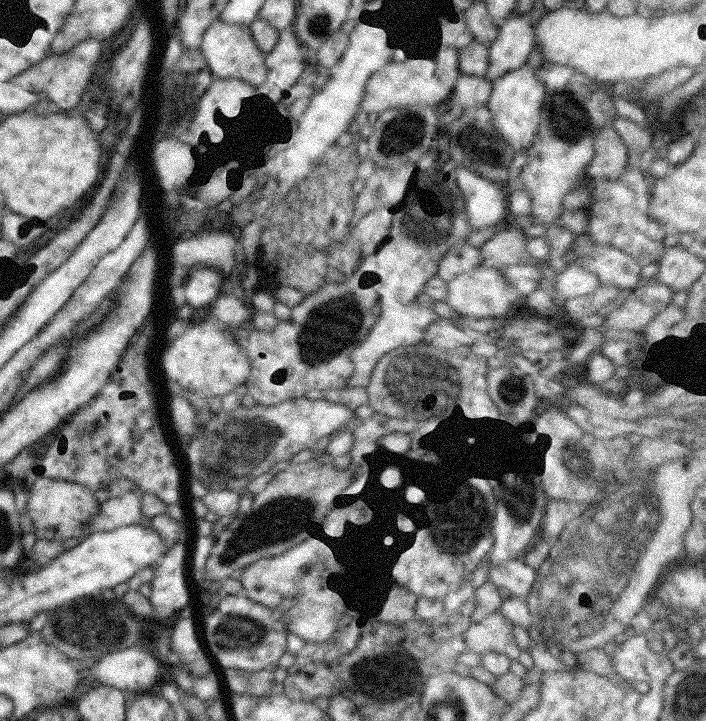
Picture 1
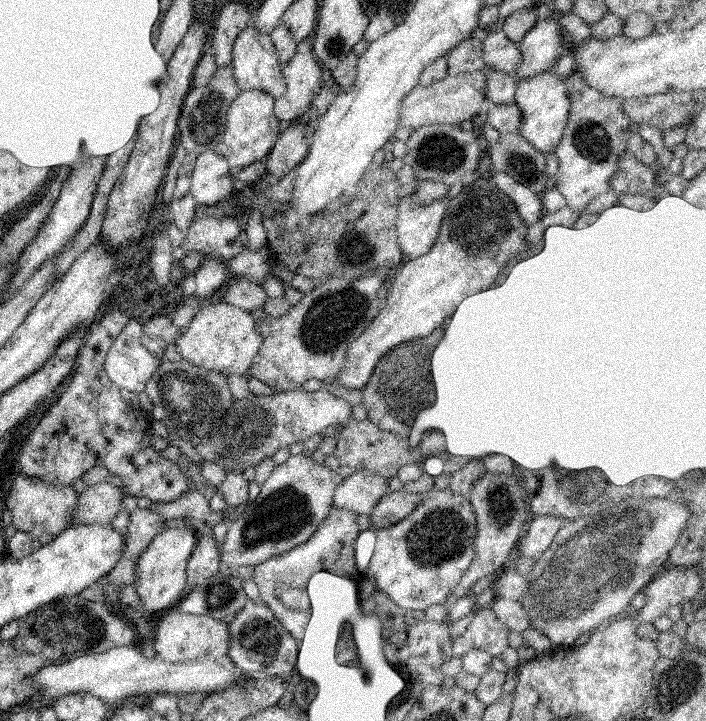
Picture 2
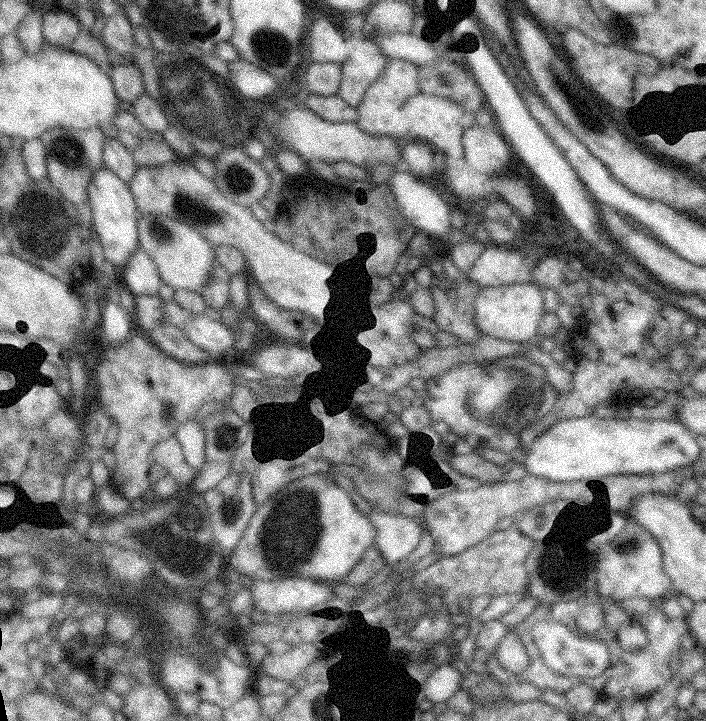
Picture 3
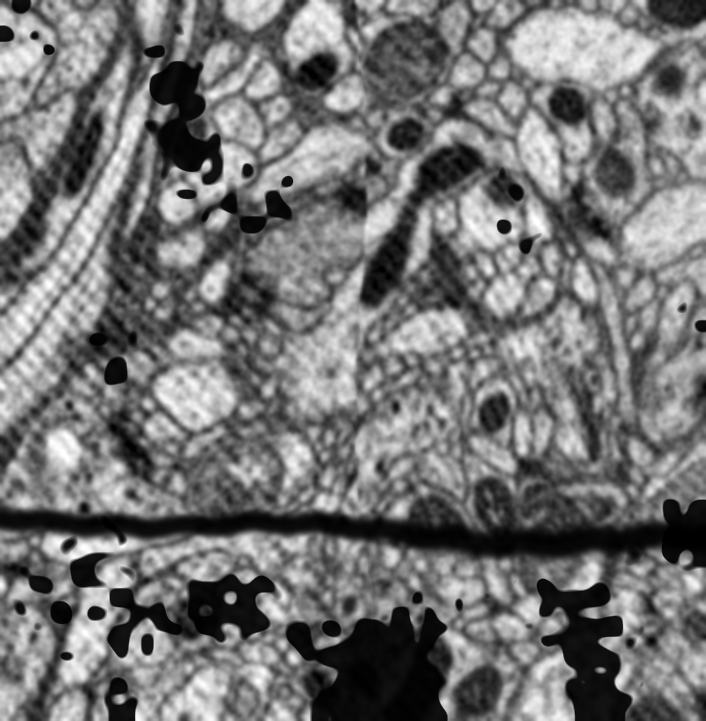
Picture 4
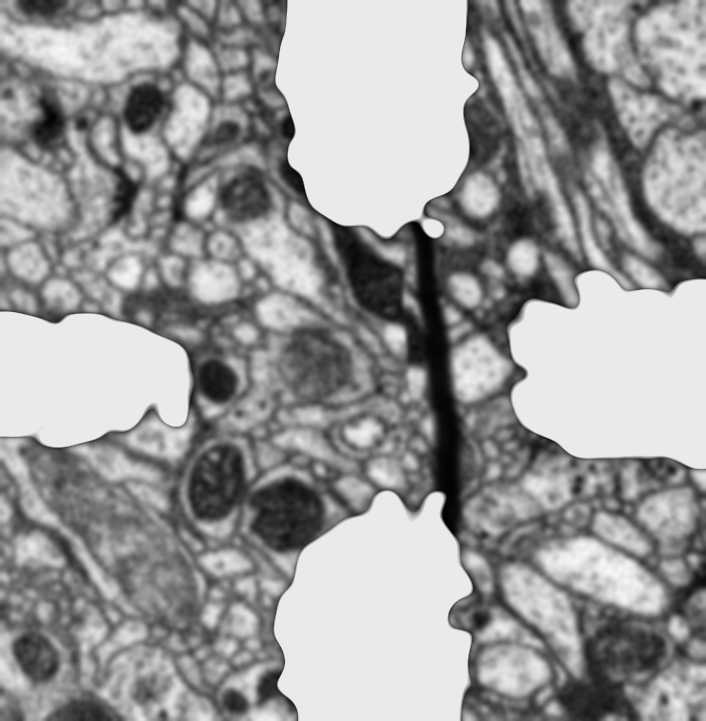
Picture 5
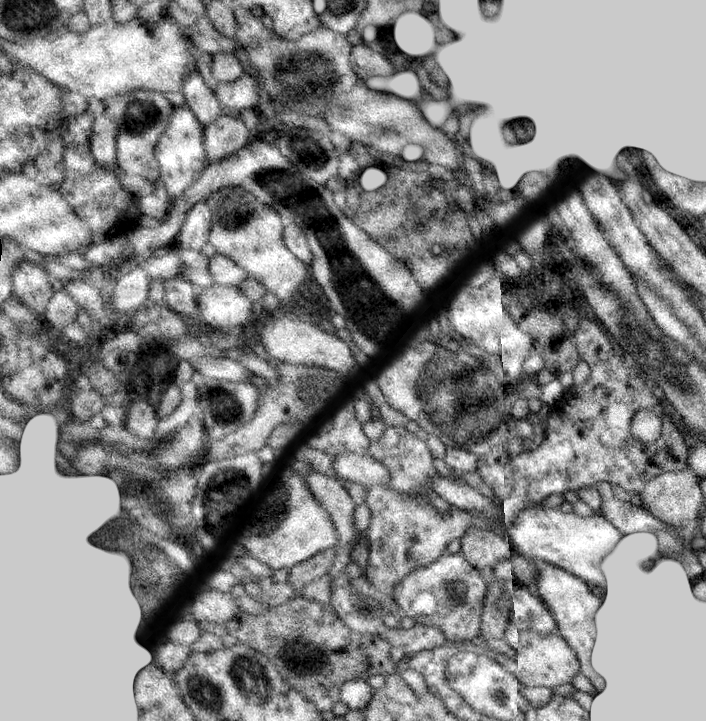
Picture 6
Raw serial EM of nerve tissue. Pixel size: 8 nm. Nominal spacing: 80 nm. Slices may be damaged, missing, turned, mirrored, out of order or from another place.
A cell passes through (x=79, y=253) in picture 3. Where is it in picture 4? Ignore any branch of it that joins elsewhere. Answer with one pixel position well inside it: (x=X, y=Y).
(x=616, y=179)

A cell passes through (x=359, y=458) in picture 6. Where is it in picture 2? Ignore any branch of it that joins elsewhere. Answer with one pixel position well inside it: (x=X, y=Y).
(x=359, y=493)

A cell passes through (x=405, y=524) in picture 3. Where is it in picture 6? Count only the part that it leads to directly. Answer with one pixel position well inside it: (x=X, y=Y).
(x=328, y=492)

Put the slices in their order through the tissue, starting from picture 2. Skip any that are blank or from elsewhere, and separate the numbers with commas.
2, 1, 5, 6, 4, 3

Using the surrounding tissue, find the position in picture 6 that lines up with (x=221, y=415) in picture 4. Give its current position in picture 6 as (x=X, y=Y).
(x=479, y=338)

